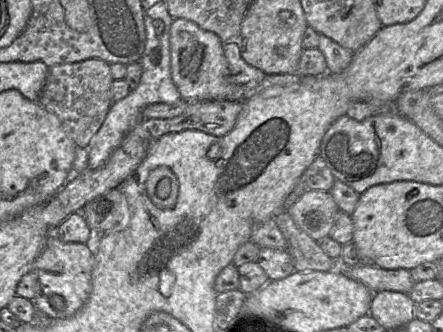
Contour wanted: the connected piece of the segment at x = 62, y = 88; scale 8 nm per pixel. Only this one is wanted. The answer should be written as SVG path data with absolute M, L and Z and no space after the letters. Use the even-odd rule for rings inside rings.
M100 59L50 67L38 102L48 112L57 116L61 126L76 146L86 148L104 122L112 105L110 65Z

